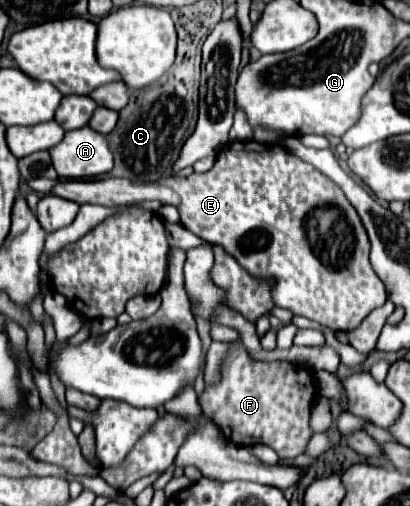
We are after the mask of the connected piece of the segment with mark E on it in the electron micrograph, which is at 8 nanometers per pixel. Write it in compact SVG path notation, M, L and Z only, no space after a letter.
M254 139L232 141L220 151L216 165L206 173L192 173L188 177L162 177L158 181L130 181L118 177L60 181L52 193L78 205L92 203L102 207L116 207L142 201L160 201L174 205L184 227L190 229L194 235L212 245L226 247L226 251L234 255L238 263L242 263L242 267L250 271L250 275L260 279L276 279L276 285L272 289L274 305L290 309L294 315L318 321L332 331L356 329L370 311L386 303L384 283L374 273L368 261L370 241L356 209L350 205L342 189L332 179L322 175L316 167L310 167L310 163L298 159L296 155L290 155L290 151L286 151L282 145L264 145Z

